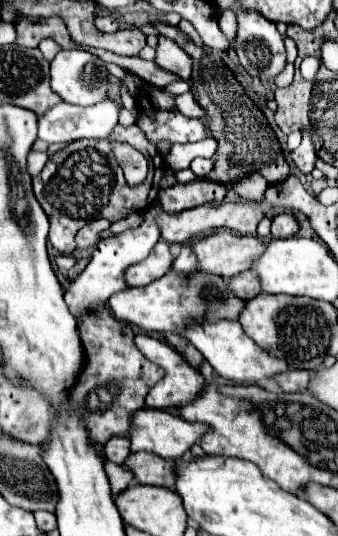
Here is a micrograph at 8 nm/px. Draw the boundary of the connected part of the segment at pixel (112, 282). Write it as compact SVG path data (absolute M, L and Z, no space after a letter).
M151 206L147 210L147 220L135 228L135 230L127 230L119 236L113 236L113 238L107 238L107 240L101 240L97 242L95 250L93 250L93 258L91 262L87 264L87 268L73 280L73 284L67 288L65 292L65 302L69 306L69 310L79 316L83 312L89 312L89 310L95 310L99 308L101 304L105 304L113 294L129 288L125 284L125 272L131 264L135 262L141 262L143 258L147 258L147 254L151 252L151 248L155 246L155 242L161 238L159 236L159 228L155 224L155 216L161 212L161 206Z

